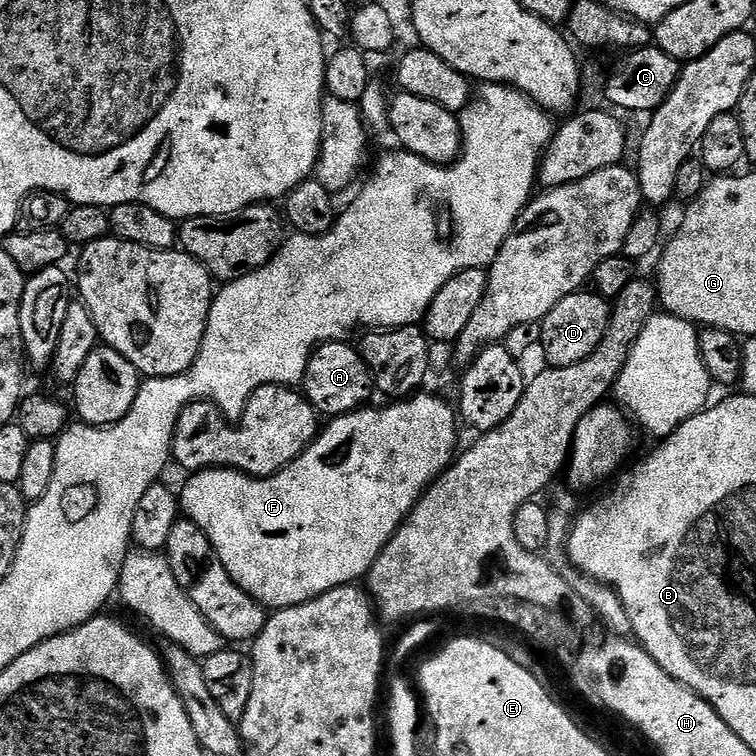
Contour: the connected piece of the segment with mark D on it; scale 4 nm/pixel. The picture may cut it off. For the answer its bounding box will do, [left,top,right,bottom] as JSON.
[539,290,612,368]

